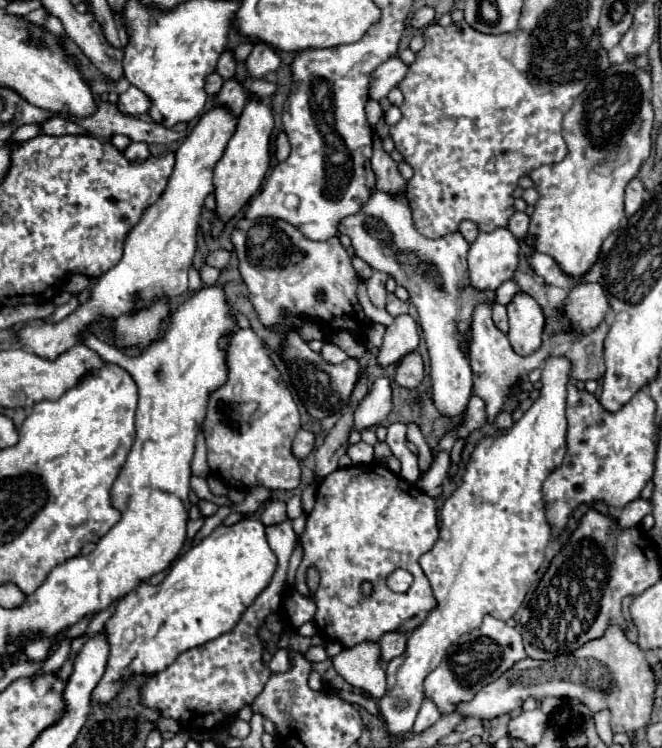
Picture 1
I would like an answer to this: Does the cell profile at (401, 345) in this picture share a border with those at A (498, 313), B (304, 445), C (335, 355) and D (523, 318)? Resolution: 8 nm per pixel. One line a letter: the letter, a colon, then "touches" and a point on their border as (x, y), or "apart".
A: apart
B: apart
C: apart
D: apart

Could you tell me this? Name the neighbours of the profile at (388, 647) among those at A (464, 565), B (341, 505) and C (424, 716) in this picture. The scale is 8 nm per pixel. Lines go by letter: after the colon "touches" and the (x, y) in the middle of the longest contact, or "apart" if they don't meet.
A: touches (401, 653)
B: touches (390, 632)
C: apart

